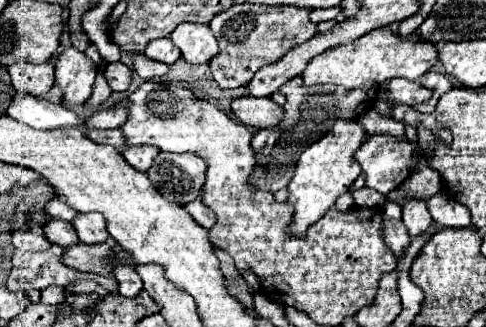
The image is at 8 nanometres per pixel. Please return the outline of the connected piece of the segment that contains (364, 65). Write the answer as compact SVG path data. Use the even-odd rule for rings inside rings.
M376 29L364 35L362 39L356 39L350 45L340 45L334 49L328 49L320 53L318 57L312 57L304 69L302 83L306 87L314 85L342 85L346 89L356 89L358 85L364 85L366 81L384 83L392 77L404 77L408 81L416 81L420 75L430 71L438 63L438 49L422 39L400 39L390 29Z

